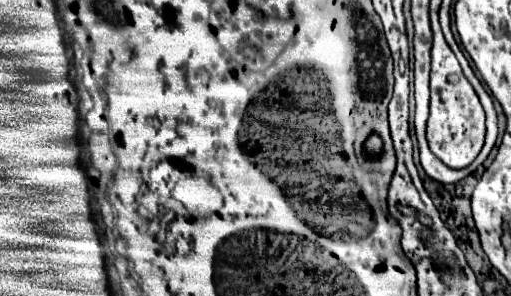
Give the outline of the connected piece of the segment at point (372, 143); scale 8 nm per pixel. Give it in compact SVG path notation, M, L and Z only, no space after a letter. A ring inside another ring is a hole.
M377 132L367 136L367 140L363 142L363 152L369 160L379 160L379 156L383 154L383 142L381 142L381 136Z

